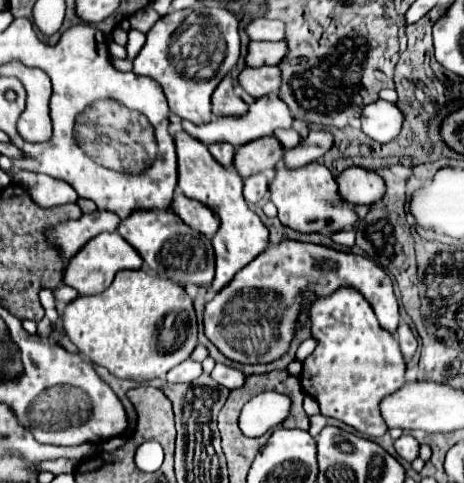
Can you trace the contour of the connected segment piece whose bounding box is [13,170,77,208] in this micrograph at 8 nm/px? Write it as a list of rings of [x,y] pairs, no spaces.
[[[15,170],[13,178],[19,180],[21,184],[27,184],[27,192],[31,192],[31,200],[35,200],[35,204],[39,204],[41,208],[63,206],[77,200],[77,192],[67,182],[55,180],[51,176]]]

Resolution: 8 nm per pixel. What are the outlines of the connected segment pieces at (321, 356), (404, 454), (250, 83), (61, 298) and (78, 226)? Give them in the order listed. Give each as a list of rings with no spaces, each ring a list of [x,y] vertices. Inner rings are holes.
[[[341,286],[329,296],[315,298],[309,306],[309,316],[311,316],[311,338],[317,340],[317,348],[303,362],[303,372],[299,376],[305,394],[313,396],[319,402],[321,414],[353,426],[363,437],[374,440],[377,436],[383,436],[387,432],[387,426],[379,416],[379,402],[383,396],[393,394],[403,386],[405,360],[399,352],[399,344],[389,332],[385,332],[379,326],[371,304],[367,304],[361,292],[351,286]]]
[[[403,434],[399,440],[395,440],[395,450],[403,460],[413,462],[419,456],[419,442],[413,436]]]
[[[277,66],[263,68],[245,68],[239,74],[239,86],[251,94],[253,98],[261,98],[263,94],[277,92],[281,86],[281,76]]]
[[[61,284],[59,288],[55,288],[53,294],[55,294],[55,304],[57,304],[59,312],[67,306],[67,302],[71,302],[73,298],[77,298],[77,292],[71,286],[67,286],[67,284]]]
[[[97,210],[91,214],[83,214],[77,220],[67,220],[67,222],[57,224],[55,228],[49,230],[49,238],[53,240],[53,244],[57,244],[57,248],[65,256],[65,260],[69,260],[93,236],[97,236],[101,232],[115,232],[119,222],[121,222],[121,218],[115,216],[115,212]]]

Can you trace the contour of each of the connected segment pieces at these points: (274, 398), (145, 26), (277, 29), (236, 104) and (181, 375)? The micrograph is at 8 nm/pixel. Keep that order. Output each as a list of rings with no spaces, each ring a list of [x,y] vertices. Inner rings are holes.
[[[265,392],[251,398],[239,416],[239,428],[245,436],[263,436],[269,428],[281,424],[291,412],[287,394]]]
[[[147,6],[147,8],[139,10],[139,12],[135,12],[135,14],[129,18],[129,24],[131,24],[131,28],[135,28],[135,30],[147,32],[159,18],[161,18],[161,16],[153,10],[153,6]]]
[[[255,18],[245,26],[245,34],[249,36],[249,40],[283,40],[285,24],[279,20]]]
[[[223,78],[211,98],[213,116],[245,116],[247,104],[235,94],[235,88],[229,78]]]
[[[185,360],[167,374],[167,382],[189,382],[191,384],[199,376],[201,376],[201,364],[193,360]]]

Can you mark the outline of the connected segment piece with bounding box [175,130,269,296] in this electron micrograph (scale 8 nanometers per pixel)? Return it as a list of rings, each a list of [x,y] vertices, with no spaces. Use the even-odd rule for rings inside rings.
[[[179,130],[175,132],[175,148],[177,148],[177,164],[179,164],[179,190],[195,198],[203,204],[207,204],[221,220],[219,230],[213,236],[213,248],[215,248],[215,260],[217,260],[217,272],[215,280],[209,288],[209,294],[217,294],[219,288],[225,288],[235,274],[249,264],[255,256],[259,256],[269,246],[269,232],[259,220],[255,212],[251,212],[243,198],[243,180],[233,168],[221,166],[207,150],[207,146],[195,138],[191,138],[187,132]]]

